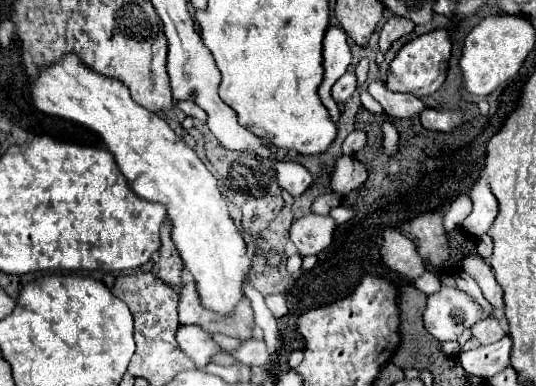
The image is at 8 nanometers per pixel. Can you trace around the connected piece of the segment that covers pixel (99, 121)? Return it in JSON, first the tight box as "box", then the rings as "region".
{"box":[31,54,251,316],"region":[[[67,54],[61,62],[43,68],[39,78],[31,82],[31,96],[41,112],[95,130],[113,152],[133,192],[139,198],[159,202],[167,208],[167,218],[173,226],[171,240],[179,250],[185,270],[195,278],[201,306],[219,316],[231,316],[237,302],[243,298],[243,284],[249,278],[251,258],[247,256],[247,244],[217,188],[217,180],[201,158],[163,118],[133,102],[129,88],[119,80],[97,74],[75,54]]]}

